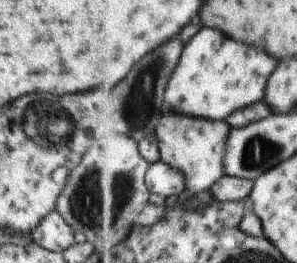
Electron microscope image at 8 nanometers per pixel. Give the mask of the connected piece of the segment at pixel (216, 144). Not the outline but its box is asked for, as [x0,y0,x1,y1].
[156,111,232,195]

